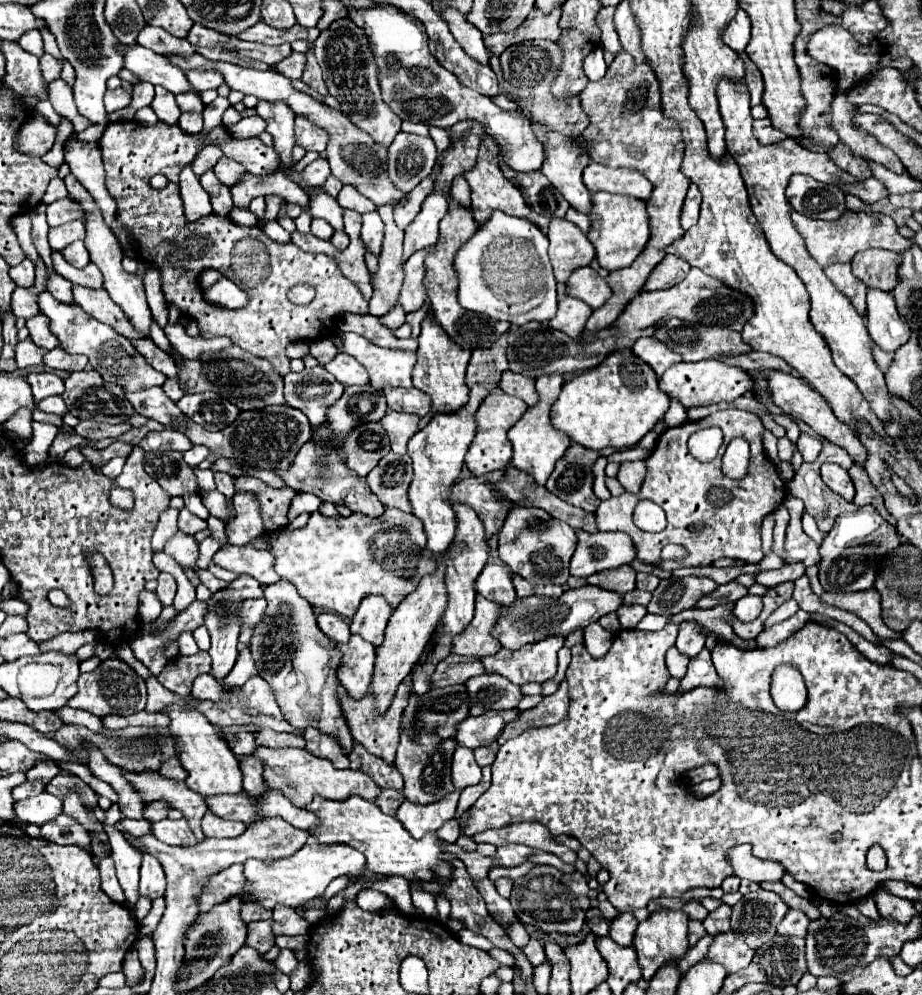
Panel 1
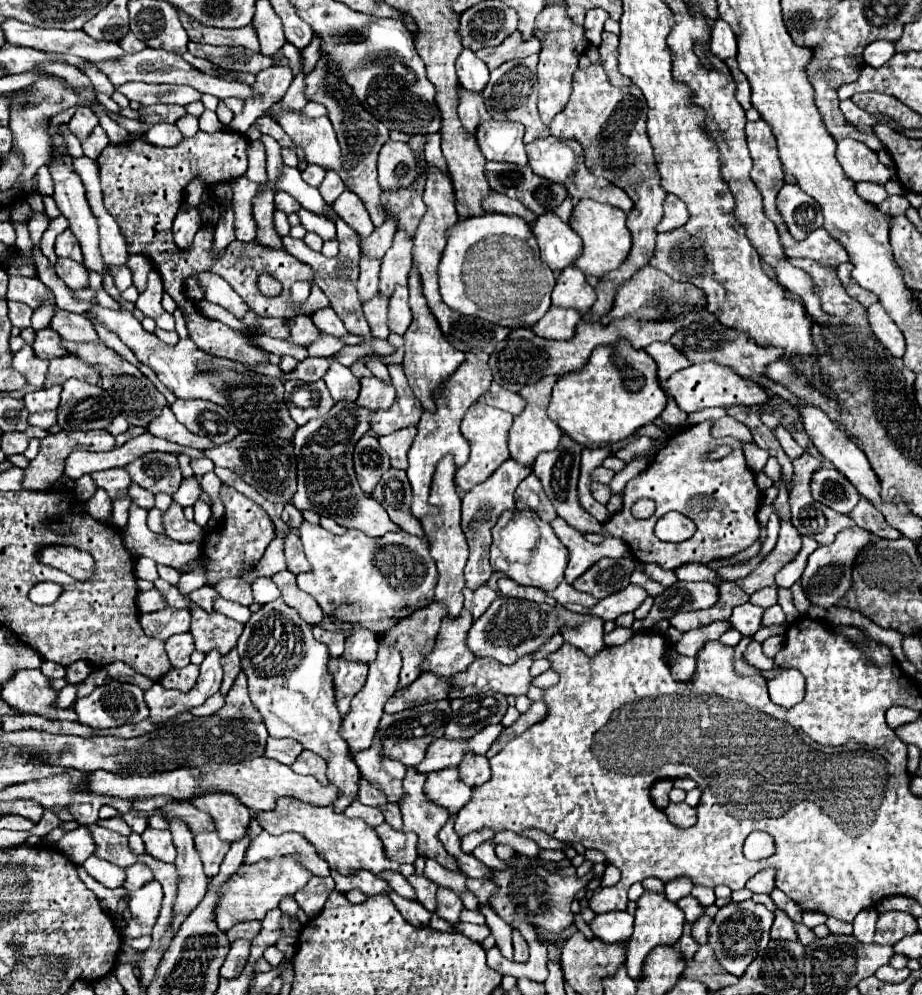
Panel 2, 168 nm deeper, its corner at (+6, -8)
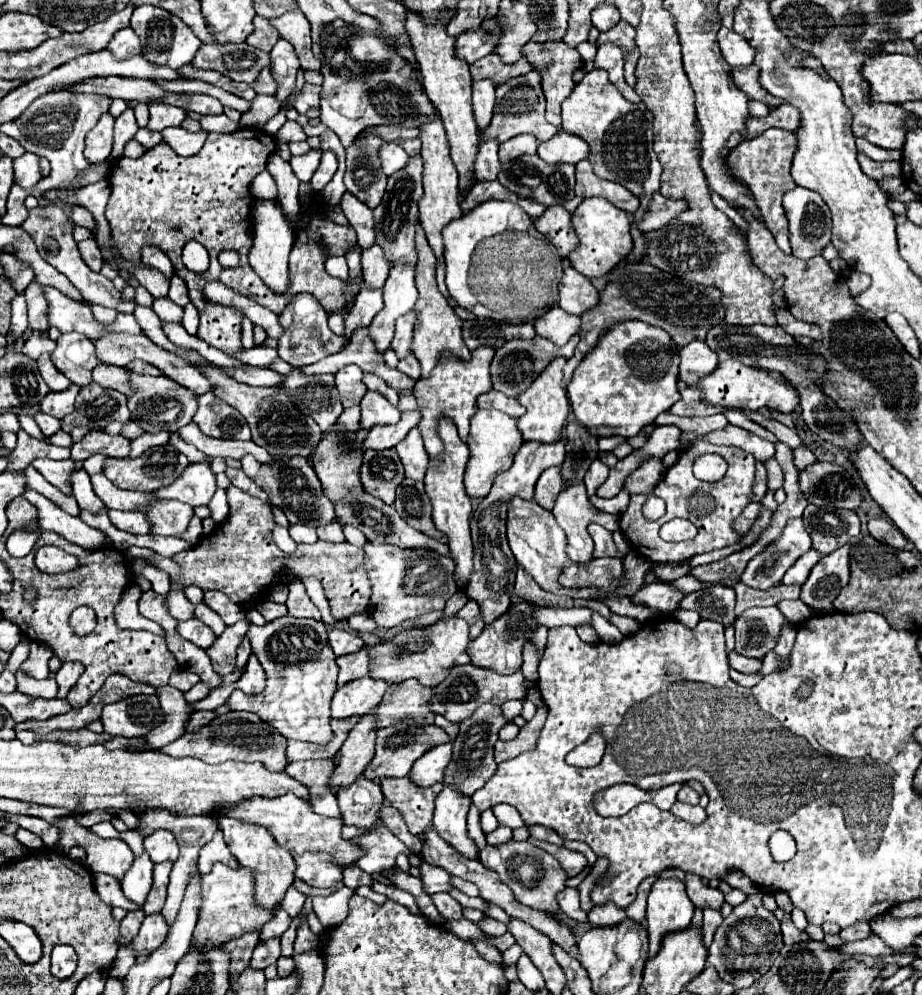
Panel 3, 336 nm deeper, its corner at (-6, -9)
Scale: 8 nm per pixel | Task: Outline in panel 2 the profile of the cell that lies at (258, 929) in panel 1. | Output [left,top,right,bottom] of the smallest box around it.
[220,940,250,978]

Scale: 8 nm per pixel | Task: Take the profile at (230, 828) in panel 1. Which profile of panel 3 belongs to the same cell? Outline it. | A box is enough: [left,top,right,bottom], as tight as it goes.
[198,831,240,873]

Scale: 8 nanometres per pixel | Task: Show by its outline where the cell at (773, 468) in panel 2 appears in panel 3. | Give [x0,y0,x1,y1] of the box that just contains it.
[764,459,784,491]

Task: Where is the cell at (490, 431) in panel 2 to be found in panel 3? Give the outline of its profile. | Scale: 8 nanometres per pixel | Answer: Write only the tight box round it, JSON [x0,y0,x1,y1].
[464,409,524,497]

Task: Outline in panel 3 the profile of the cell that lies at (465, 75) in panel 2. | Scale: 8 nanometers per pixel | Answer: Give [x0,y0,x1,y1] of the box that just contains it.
[472,79,496,129]

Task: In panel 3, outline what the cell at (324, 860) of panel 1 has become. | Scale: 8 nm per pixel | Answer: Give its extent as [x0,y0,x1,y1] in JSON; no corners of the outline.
[192,863,272,947]

